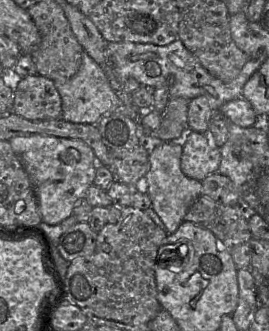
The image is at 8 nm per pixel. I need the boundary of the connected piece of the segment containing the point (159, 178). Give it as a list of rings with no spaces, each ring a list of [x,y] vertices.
[[[161,142],[149,150],[149,170],[141,187],[151,199],[151,208],[158,214],[169,234],[175,232],[193,204],[202,195],[202,183],[187,177],[181,169],[181,143]]]

